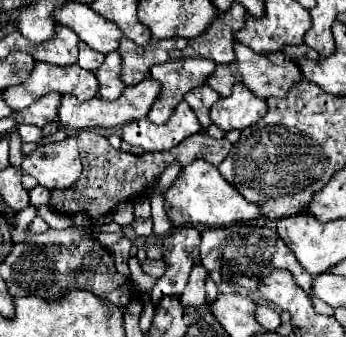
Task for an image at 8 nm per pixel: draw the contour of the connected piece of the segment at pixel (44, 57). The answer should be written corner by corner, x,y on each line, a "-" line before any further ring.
58,25
58,35
48,39
48,43
38,43
30,49
36,61
46,61
52,65
74,65
78,59
78,41
80,37
72,29

